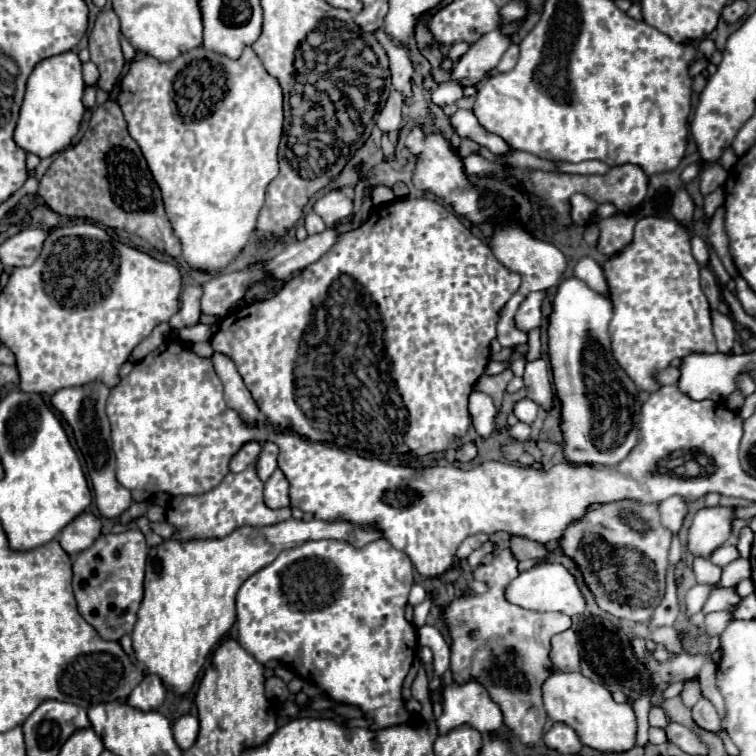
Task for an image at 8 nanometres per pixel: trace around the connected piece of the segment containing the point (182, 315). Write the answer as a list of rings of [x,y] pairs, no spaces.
[[[186,286],[184,288],[182,308],[170,320],[172,328],[194,326],[198,322],[198,318],[200,318],[200,296],[202,296],[202,286]]]

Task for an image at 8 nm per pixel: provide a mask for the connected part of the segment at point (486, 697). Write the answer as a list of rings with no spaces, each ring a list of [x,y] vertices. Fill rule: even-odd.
[[[480,682],[442,686],[442,716],[438,718],[440,734],[452,726],[468,724],[478,732],[494,732],[502,726],[504,716],[500,706],[492,700],[490,692]]]

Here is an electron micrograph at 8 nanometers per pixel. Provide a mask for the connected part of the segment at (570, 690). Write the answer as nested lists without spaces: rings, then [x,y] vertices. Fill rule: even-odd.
[[[550,672],[550,676],[542,684],[542,698],[548,716],[554,722],[572,726],[586,746],[602,754],[622,754],[636,746],[638,722],[632,706],[616,704],[604,686],[592,682],[582,672]]]

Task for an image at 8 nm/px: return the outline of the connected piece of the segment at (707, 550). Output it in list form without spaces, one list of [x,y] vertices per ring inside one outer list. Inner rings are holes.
[[[714,506],[698,510],[688,532],[688,550],[694,556],[708,558],[718,546],[722,546],[732,532],[734,510],[736,506]]]

